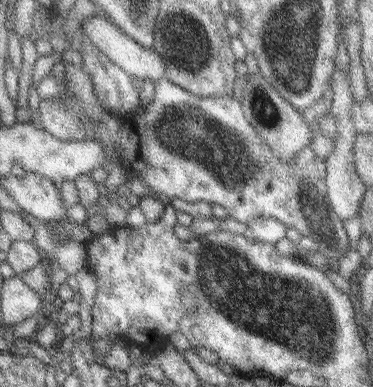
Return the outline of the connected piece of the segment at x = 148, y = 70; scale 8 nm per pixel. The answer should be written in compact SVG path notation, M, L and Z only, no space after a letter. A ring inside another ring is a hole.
M90 16L85 20L86 38L100 51L107 56L110 62L119 66L137 81L151 80L155 83L165 77L165 66L162 57L152 49L144 48L126 36L116 25L112 25L107 19L99 16Z

